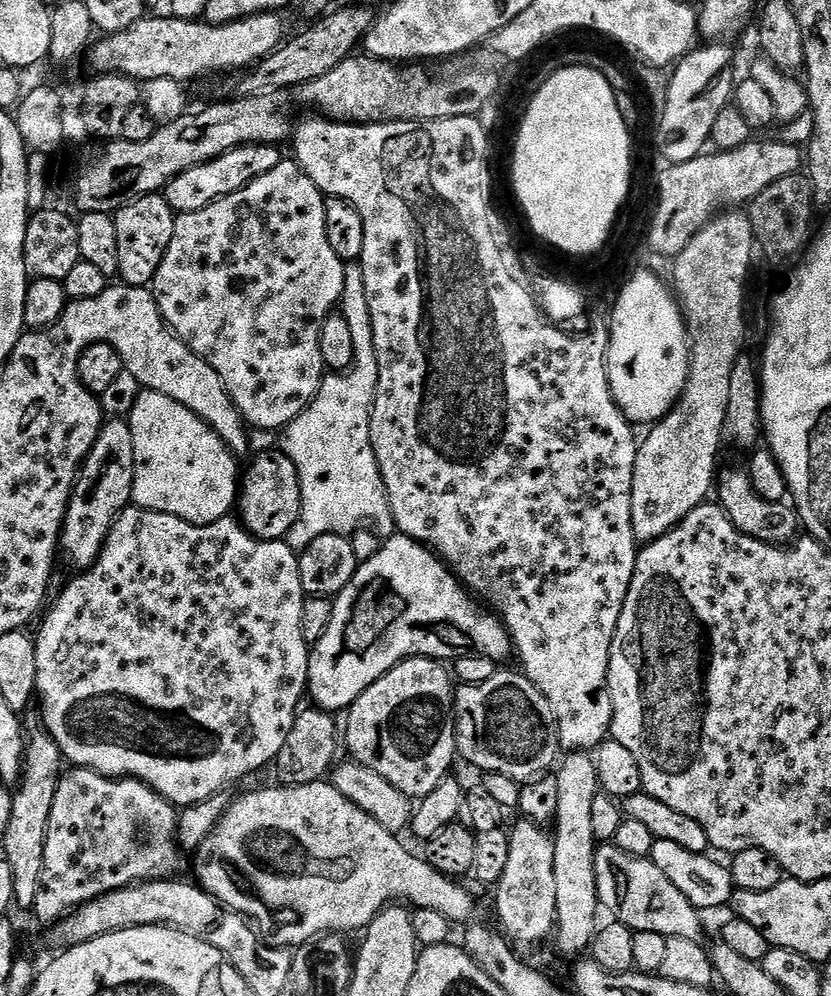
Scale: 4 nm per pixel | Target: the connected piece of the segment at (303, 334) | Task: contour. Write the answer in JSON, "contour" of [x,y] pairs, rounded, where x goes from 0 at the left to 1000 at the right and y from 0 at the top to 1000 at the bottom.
{"contour":[[[338,160],[337,165],[330,167],[330,171],[325,171],[325,175],[315,175],[315,179],[306,179],[306,183],[291,187],[291,191],[243,211],[215,214],[209,223],[209,239],[205,239],[205,247],[195,259],[195,267],[190,267],[181,286],[181,292],[188,300],[188,306],[193,309],[199,325],[212,334],[226,350],[238,355],[238,359],[258,367],[282,408],[286,408],[286,412],[303,430],[331,432],[345,430],[348,424],[359,420],[359,416],[363,416],[363,412],[368,412],[368,408],[383,396],[385,385],[390,383],[392,377],[385,350],[385,332],[390,320],[401,316],[402,310],[410,304],[416,265],[407,259],[407,255],[402,255],[402,247],[397,247],[397,239],[392,239],[391,200],[390,194],[383,187],[378,187],[378,183],[373,183],[373,179],[362,171],[355,160]]]}

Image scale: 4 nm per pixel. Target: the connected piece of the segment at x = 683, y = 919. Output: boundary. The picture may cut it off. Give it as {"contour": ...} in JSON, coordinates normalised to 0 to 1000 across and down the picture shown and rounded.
{"contour":[[[723,846],[715,861],[715,882],[717,883],[717,902],[723,913],[733,916],[742,928],[752,928],[762,936],[797,938],[805,942],[826,942],[830,946],[847,948],[847,924],[844,913],[836,912],[787,869],[782,861],[753,857],[740,846]]]}

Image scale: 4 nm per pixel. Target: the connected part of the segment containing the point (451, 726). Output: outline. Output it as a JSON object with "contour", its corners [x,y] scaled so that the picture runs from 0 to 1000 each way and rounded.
{"contour":[[[495,659],[474,669],[455,685],[450,685],[425,705],[419,719],[419,755],[427,766],[460,777],[469,789],[484,797],[509,801],[540,778],[544,762],[550,762],[549,721],[546,718],[546,683],[531,664],[513,659]]]}

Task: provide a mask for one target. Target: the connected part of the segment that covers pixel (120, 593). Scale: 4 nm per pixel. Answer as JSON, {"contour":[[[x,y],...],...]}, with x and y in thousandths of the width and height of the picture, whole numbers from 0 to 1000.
{"contour":[[[155,508],[140,519],[131,532],[130,538],[125,541],[125,551],[120,553],[120,559],[110,570],[97,573],[93,582],[87,582],[77,590],[77,595],[67,602],[67,607],[63,610],[63,615],[58,619],[52,619],[53,628],[48,631],[48,636],[42,636],[43,644],[43,668],[46,677],[43,678],[43,699],[48,711],[53,714],[53,727],[57,738],[63,740],[72,751],[72,758],[78,764],[83,763],[83,768],[94,771],[106,771],[110,775],[117,775],[124,779],[136,781],[158,781],[170,783],[172,787],[178,787],[195,801],[200,801],[213,812],[220,813],[232,807],[248,805],[255,798],[262,798],[274,793],[278,787],[284,787],[288,783],[297,781],[302,775],[308,775],[312,771],[318,771],[331,764],[339,749],[344,746],[345,735],[354,729],[356,716],[362,714],[363,706],[361,702],[368,699],[371,690],[371,660],[373,649],[363,637],[363,608],[367,604],[366,589],[361,579],[361,559],[341,541],[338,542],[312,542],[308,538],[294,529],[288,521],[271,520],[256,526],[230,526],[209,516],[195,516],[194,514],[182,514],[174,510]]]}

